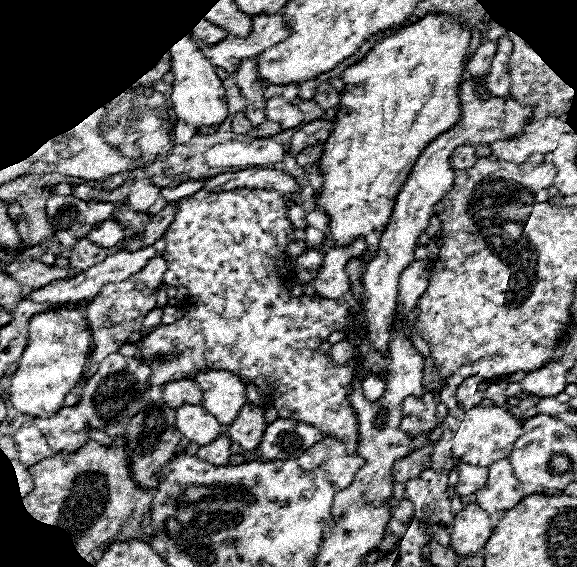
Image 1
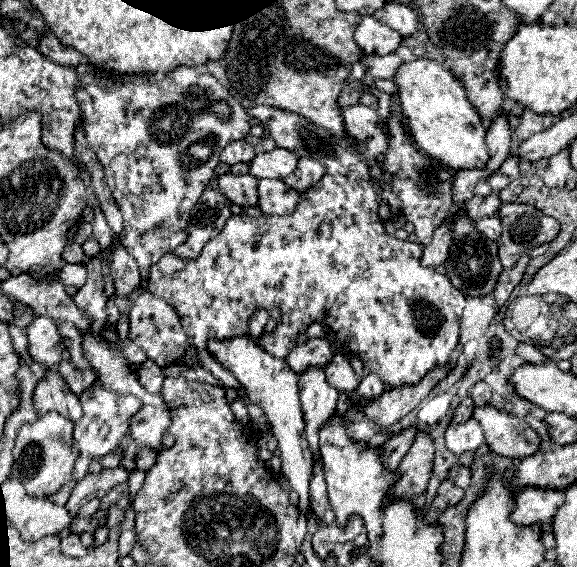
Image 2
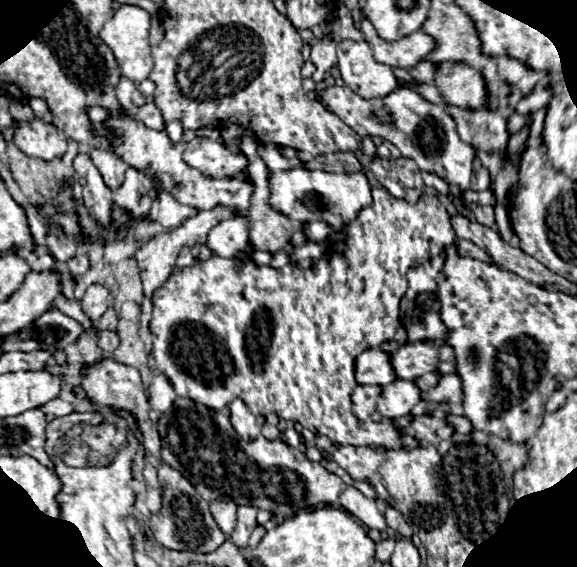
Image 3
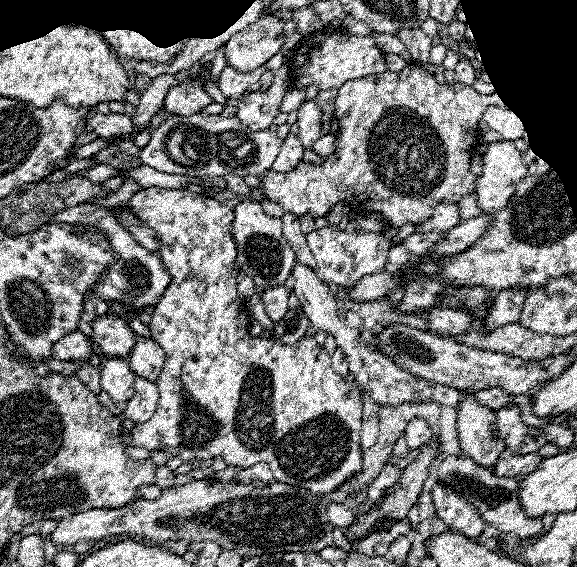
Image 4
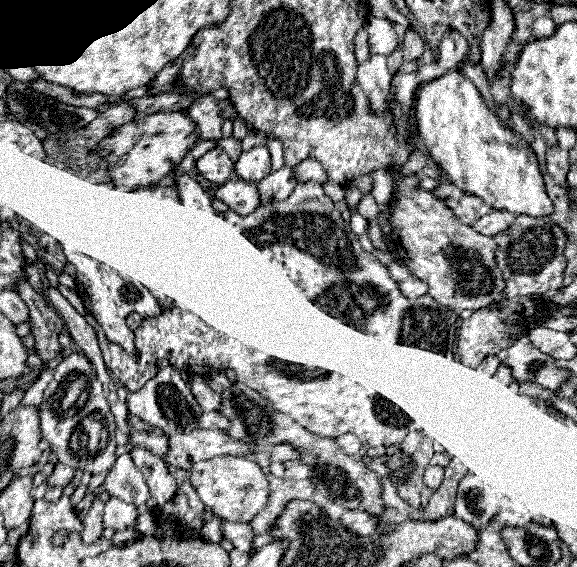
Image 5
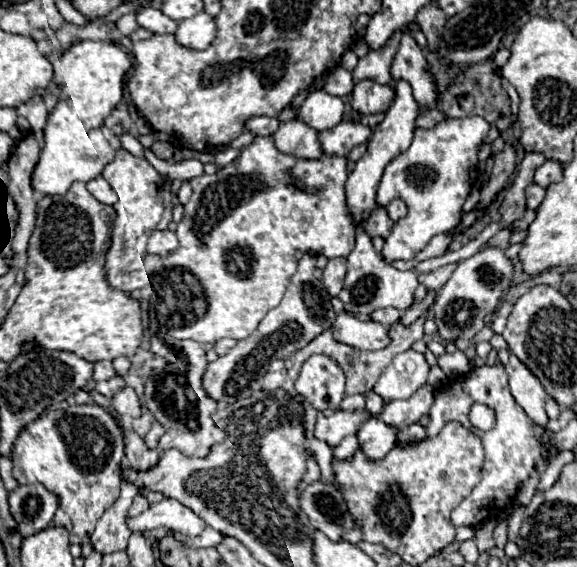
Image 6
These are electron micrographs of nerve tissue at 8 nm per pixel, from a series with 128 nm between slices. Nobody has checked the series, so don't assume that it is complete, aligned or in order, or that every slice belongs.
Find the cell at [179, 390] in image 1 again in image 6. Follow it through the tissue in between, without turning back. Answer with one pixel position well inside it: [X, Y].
[292, 137]

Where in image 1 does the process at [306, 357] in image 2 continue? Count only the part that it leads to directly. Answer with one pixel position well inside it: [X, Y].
[308, 266]

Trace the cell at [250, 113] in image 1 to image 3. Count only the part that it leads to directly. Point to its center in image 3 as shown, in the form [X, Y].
[52, 331]

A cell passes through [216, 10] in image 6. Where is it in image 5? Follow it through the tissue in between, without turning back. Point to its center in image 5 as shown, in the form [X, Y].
[361, 36]

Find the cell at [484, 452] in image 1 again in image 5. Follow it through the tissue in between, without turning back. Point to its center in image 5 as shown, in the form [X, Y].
[62, 476]

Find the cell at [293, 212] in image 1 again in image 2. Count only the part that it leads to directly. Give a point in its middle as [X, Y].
[370, 388]

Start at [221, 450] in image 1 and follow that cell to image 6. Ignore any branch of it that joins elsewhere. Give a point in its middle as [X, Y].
[402, 0]

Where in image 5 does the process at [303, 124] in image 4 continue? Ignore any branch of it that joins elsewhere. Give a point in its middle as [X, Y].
[116, 516]

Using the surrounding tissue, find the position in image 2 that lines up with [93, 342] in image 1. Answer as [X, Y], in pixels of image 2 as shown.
[414, 149]

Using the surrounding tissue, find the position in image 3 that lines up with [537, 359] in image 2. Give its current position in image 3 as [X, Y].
[78, 400]

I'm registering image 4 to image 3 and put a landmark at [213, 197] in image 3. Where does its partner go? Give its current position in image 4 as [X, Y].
[331, 296]

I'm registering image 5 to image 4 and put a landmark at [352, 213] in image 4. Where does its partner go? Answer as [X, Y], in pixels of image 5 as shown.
[194, 512]

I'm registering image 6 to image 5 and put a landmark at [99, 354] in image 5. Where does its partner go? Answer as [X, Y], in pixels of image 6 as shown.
[457, 238]

